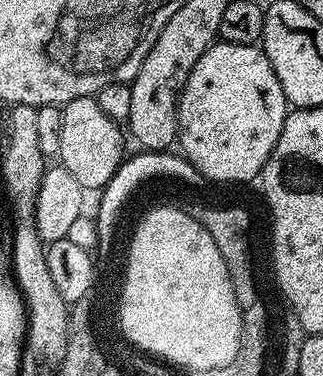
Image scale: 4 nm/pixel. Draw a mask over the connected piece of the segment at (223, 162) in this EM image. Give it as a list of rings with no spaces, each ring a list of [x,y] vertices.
[[[219,41],[209,46],[205,55],[201,55],[201,59],[197,59],[197,67],[193,67],[183,88],[183,94],[179,97],[177,145],[182,156],[191,161],[204,178],[250,177],[255,180],[262,174],[263,165],[281,135],[288,112],[285,91],[281,91],[281,83],[277,83],[277,75],[262,48],[259,45],[238,45]]]

